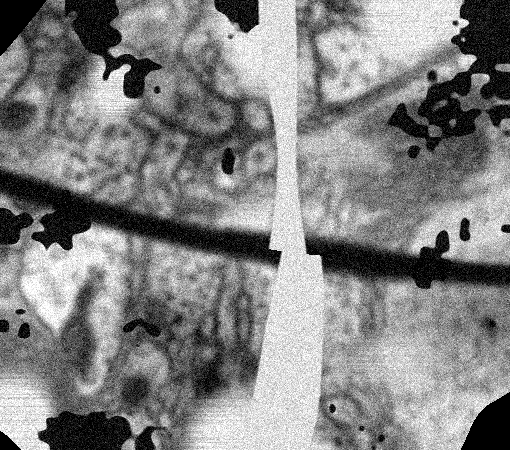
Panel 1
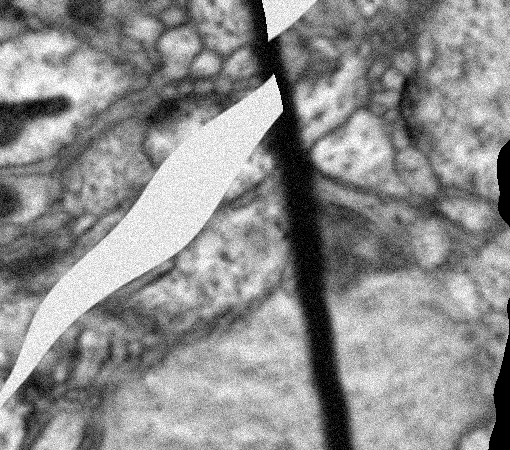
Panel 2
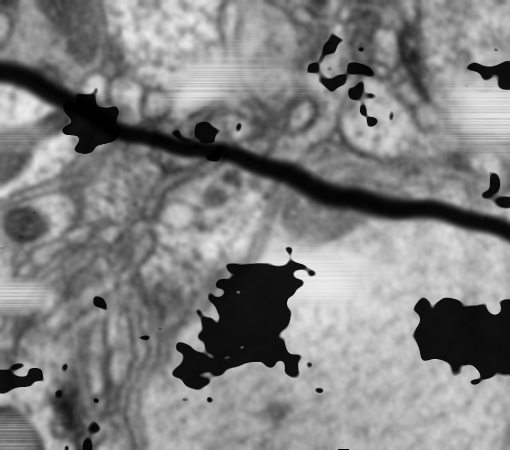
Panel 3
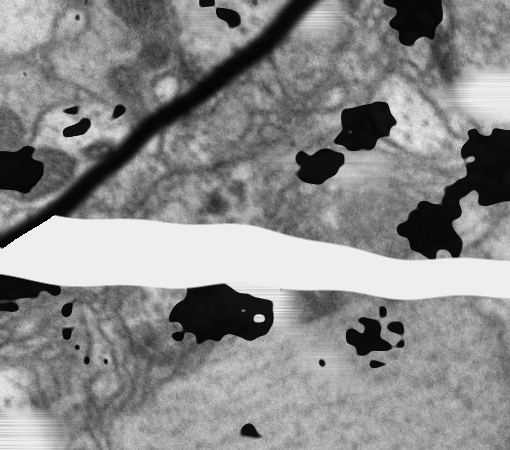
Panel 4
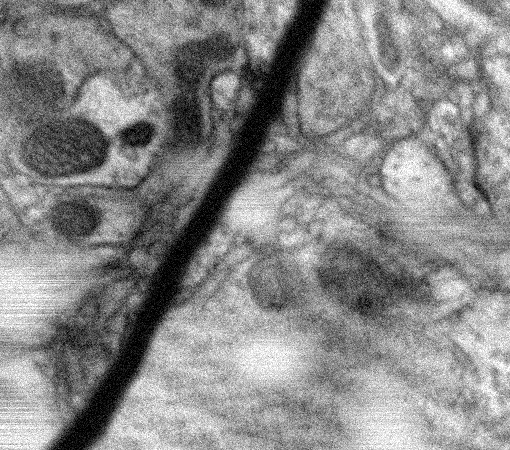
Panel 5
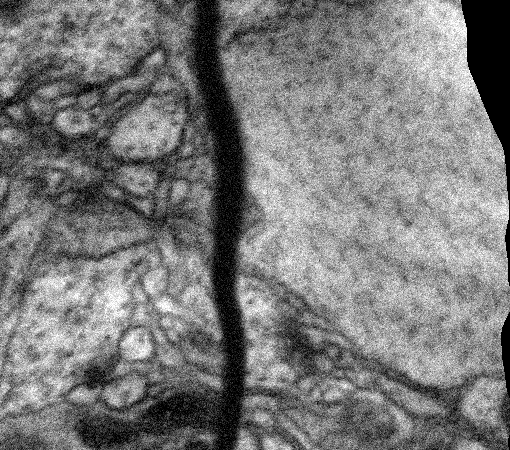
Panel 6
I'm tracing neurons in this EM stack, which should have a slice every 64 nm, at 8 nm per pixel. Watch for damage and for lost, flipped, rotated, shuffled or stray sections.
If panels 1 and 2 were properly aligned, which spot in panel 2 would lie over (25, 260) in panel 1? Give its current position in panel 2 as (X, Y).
(22, 37)

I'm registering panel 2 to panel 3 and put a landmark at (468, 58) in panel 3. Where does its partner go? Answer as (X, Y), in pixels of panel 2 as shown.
(466, 117)

